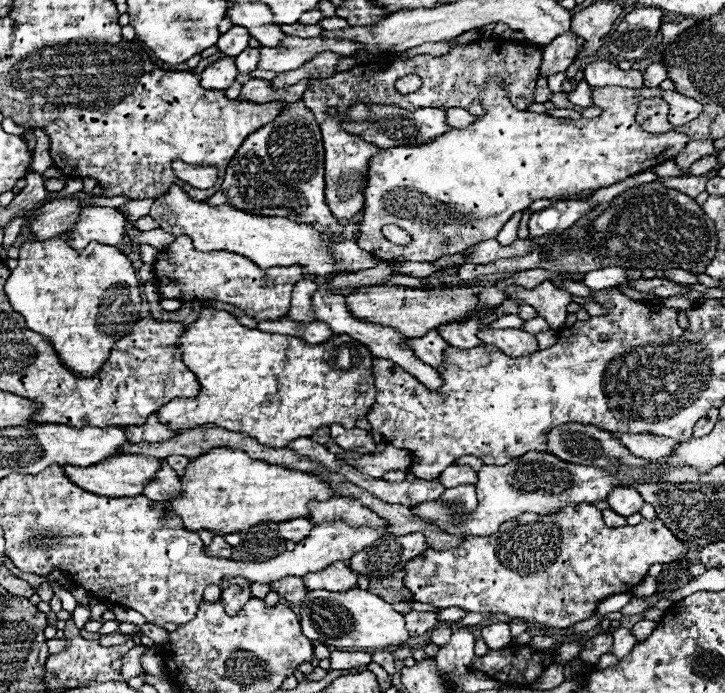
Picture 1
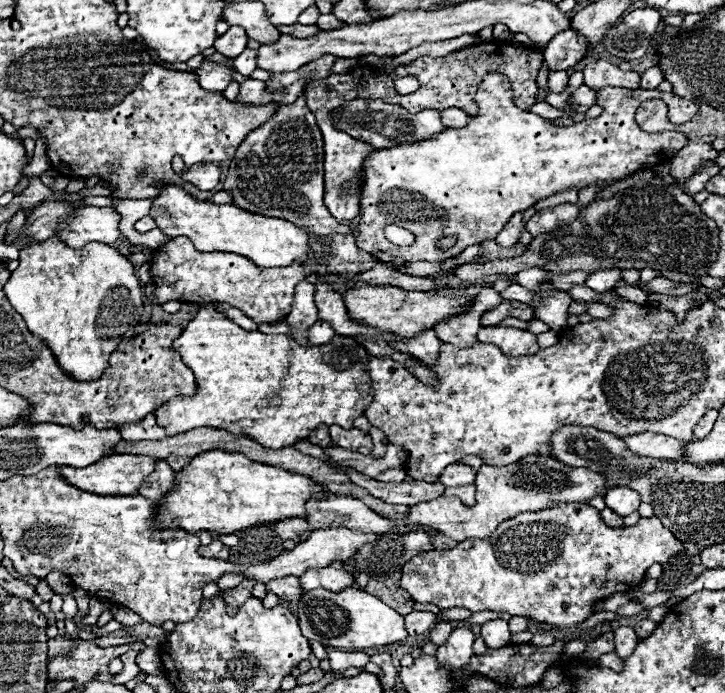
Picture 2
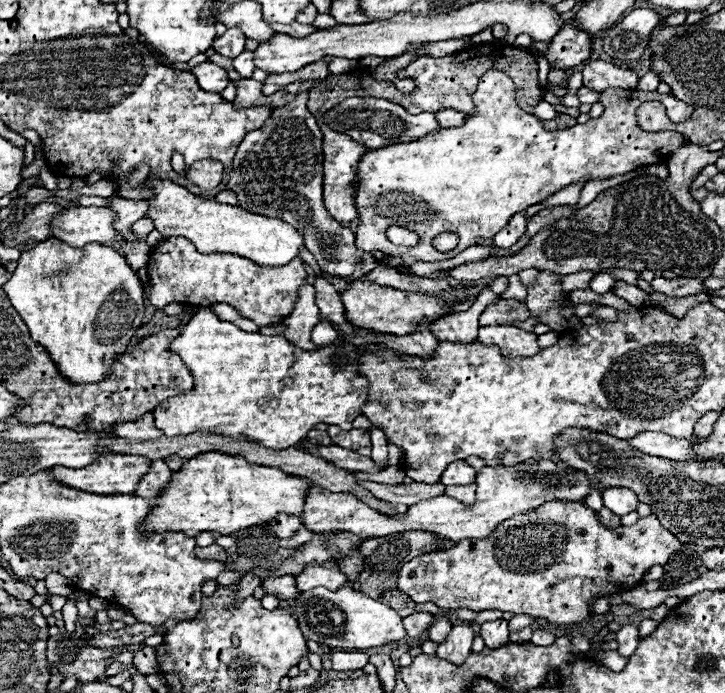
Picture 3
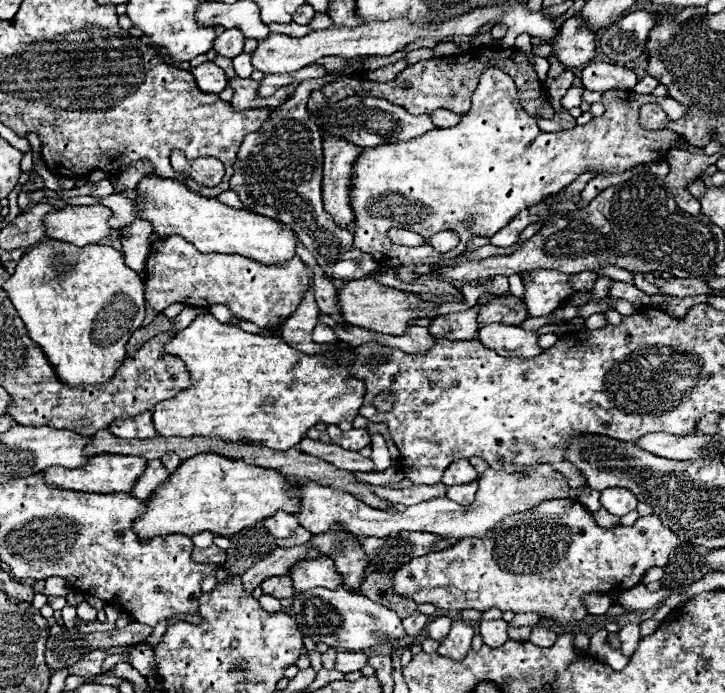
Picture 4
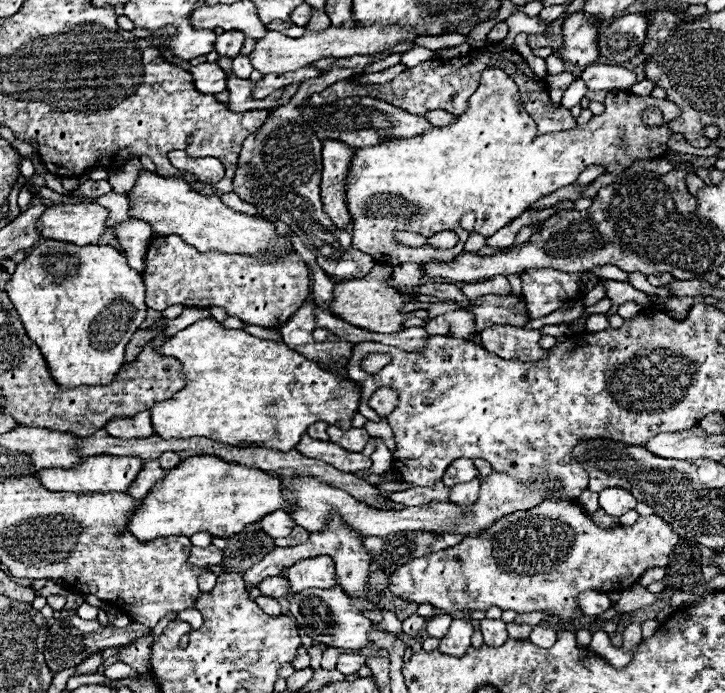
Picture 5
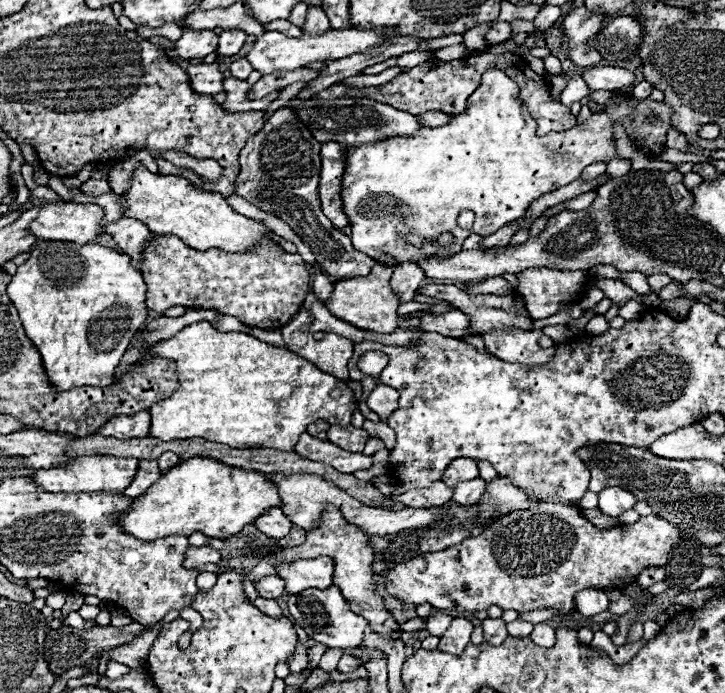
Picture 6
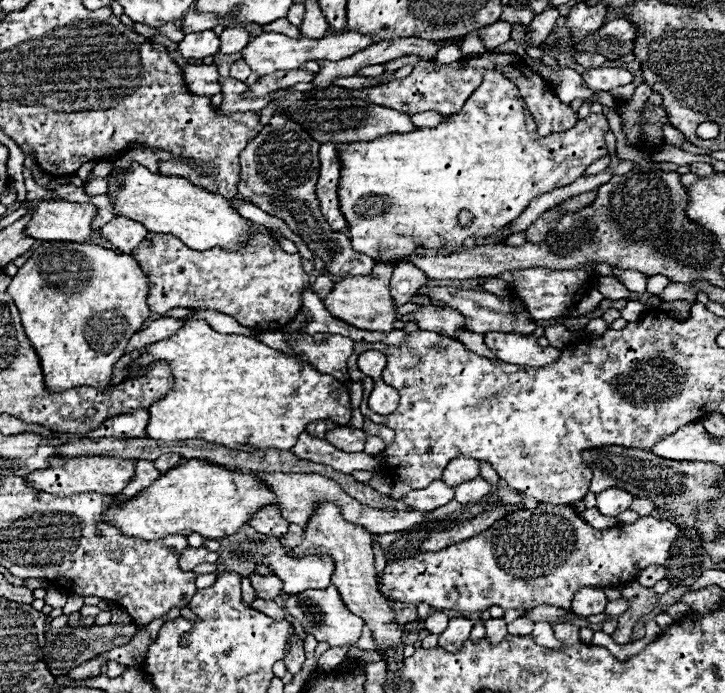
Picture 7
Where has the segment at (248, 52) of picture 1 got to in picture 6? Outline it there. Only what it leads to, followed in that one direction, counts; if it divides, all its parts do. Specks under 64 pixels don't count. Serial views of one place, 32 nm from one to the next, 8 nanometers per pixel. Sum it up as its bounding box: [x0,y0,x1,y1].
[230,58,252,80]

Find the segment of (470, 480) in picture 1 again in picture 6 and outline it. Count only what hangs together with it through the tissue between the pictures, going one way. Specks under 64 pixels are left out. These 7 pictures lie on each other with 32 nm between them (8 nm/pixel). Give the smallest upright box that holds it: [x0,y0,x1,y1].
[444,458,478,486]

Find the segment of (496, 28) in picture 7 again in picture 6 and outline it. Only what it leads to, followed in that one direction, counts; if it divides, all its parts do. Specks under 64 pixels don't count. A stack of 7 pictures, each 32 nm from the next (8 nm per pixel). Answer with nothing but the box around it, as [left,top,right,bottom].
[486,22,511,46]

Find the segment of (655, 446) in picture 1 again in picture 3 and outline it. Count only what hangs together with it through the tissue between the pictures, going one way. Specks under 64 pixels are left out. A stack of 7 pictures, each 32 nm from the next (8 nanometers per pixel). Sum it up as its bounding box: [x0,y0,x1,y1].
[628,432,702,460]

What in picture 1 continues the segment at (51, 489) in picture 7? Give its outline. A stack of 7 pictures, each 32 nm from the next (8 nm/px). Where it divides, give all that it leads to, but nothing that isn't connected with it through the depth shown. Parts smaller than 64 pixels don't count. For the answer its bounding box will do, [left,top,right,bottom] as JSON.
[64,454,162,498]

